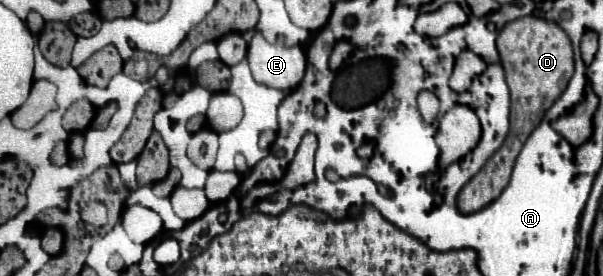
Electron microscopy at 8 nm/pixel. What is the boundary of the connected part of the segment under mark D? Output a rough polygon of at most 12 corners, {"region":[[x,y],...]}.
{"region":[[522,17],[496,45],[510,87],[516,159],[574,73],[558,25]]}

